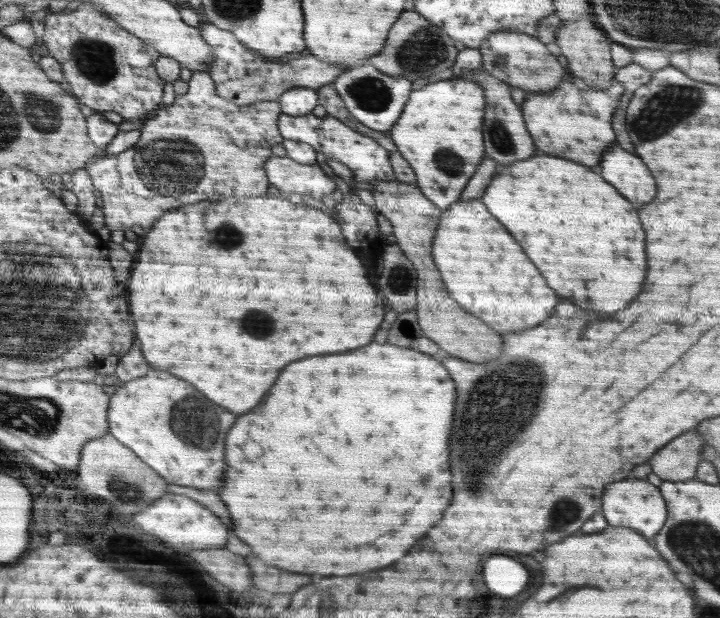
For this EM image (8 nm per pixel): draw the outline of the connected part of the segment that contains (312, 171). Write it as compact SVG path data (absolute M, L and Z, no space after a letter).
M274 155L266 162L267 179L285 196L298 199L302 194L322 200L337 189L336 182L322 171L320 165L302 164L290 157Z

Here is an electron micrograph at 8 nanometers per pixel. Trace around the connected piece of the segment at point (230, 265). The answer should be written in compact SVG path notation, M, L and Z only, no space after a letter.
M264 194L256 198L246 198L246 196L229 198L232 200L224 198L222 202L216 202L216 204L200 202L200 204L178 208L176 212L168 212L168 216L164 216L164 220L150 232L150 236L142 244L144 254L140 254L140 262L132 276L132 300L134 300L132 312L138 324L138 338L144 346L148 362L154 368L168 370L174 376L180 376L182 380L188 380L190 384L196 384L196 388L200 388L216 404L228 408L230 412L244 414L252 410L264 398L264 394L270 390L270 386L278 378L280 370L288 366L290 362L302 360L306 356L316 356L316 354L356 350L370 344L372 336L376 334L378 326L384 320L384 306L374 286L366 278L366 270L362 262L356 258L354 250L346 242L342 242L342 232L336 220L332 220L324 212L310 208L310 205L299 200L290 204L286 202L286 197L278 200Z

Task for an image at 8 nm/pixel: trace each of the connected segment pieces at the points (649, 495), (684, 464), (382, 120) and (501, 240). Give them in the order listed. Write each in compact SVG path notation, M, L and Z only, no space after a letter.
M622 480L612 484L608 492L604 492L604 518L610 526L628 526L638 532L644 532L644 536L652 538L662 530L666 522L666 504L660 496L658 487L652 486L646 480Z
M686 432L676 437L668 448L656 452L650 460L652 472L662 481L692 480L696 476L698 464L702 461L704 442L696 432Z
M366 62L356 67L349 67L334 82L336 94L342 98L345 107L368 128L388 133L400 118L404 104L412 92L412 82L407 78L388 76L375 66Z
M480 199L463 200L443 211L432 243L432 254L444 284L460 305L499 334L534 328L552 316L558 296L546 286L512 234L486 210Z

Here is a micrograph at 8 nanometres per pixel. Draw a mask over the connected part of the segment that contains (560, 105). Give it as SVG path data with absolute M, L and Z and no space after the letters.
M565 79L564 84L559 84L552 92L528 93L521 106L524 120L528 120L528 132L532 132L532 140L536 140L536 148L552 156L580 160L580 164L598 170L602 154L616 143L612 116L624 92L625 88L618 81L608 89L588 87L588 90L579 90L572 80Z

